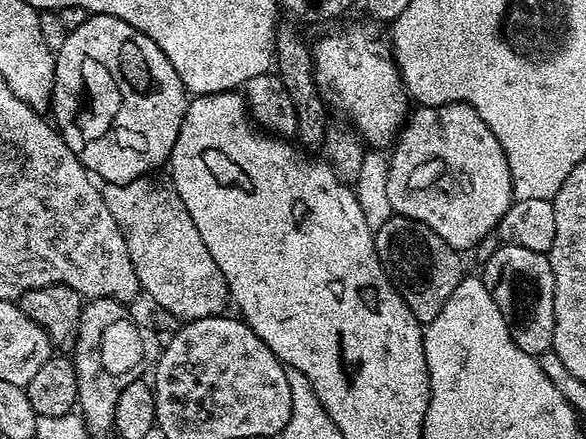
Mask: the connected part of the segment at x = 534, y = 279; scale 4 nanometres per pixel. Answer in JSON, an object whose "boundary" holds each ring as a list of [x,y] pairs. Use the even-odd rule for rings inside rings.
{"boundary":[[[498,245],[486,263],[486,288],[508,321],[512,341],[524,353],[539,357],[554,345],[554,278],[549,258],[541,251]]]}

